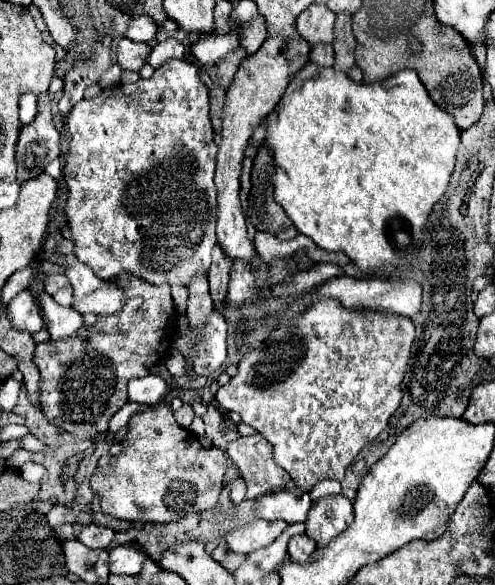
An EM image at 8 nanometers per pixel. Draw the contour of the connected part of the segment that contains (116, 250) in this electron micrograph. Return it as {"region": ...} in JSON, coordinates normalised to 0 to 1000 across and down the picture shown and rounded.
{"region":[[[337,103],[329,113],[321,113],[301,137],[281,133],[273,144],[240,144],[232,150],[212,154],[212,161],[192,164],[184,171],[164,171],[147,181],[139,202],[139,226],[143,226],[143,243],[139,243],[139,260],[131,270],[131,287],[127,301],[139,321],[135,349],[131,349],[131,369],[139,376],[143,390],[143,410],[152,417],[152,438],[168,448],[180,451],[184,462],[192,465],[196,475],[204,479],[224,479],[244,465],[265,465],[305,485],[378,485],[394,468],[418,465],[426,451],[426,427],[438,417],[434,407],[434,373],[438,373],[438,345],[434,345],[434,315],[430,315],[430,297],[434,297],[434,267],[438,267],[438,246],[430,243],[430,219],[426,219],[426,202],[422,202],[422,171],[418,171],[418,150],[406,140],[398,126],[398,113],[374,103]]]}

